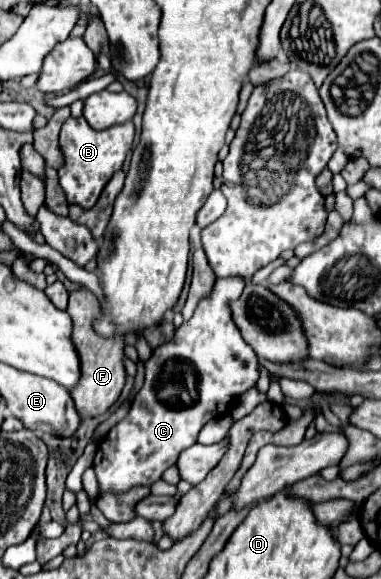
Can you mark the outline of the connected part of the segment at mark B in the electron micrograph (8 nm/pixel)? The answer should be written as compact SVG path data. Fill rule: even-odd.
M68 118L60 130L60 150L64 156L62 166L58 168L58 182L66 194L68 204L84 206L84 210L92 208L102 192L102 188L108 184L112 174L122 168L122 162L132 148L134 142L134 124L122 122L114 124L106 130L94 130L88 126L88 122L80 118Z

